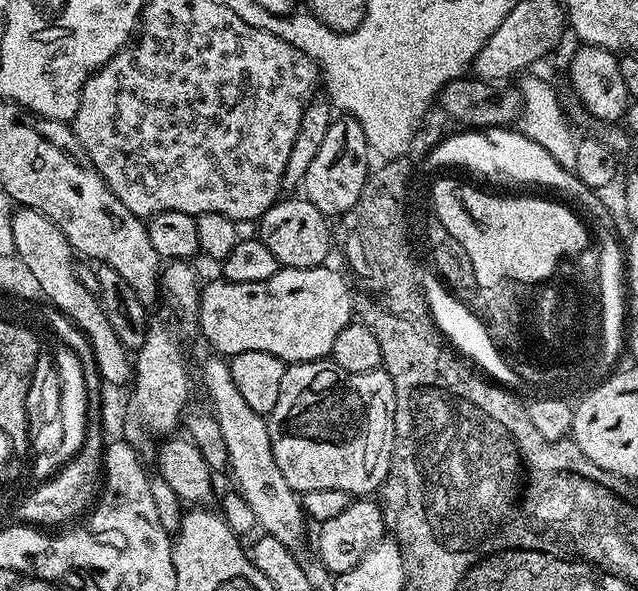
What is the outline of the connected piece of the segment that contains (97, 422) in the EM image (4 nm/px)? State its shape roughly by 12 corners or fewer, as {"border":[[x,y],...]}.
{"border":[[49,307],[43,323],[78,354],[88,395],[80,449],[24,496],[32,526],[68,526],[102,487],[106,385],[73,320]]}

